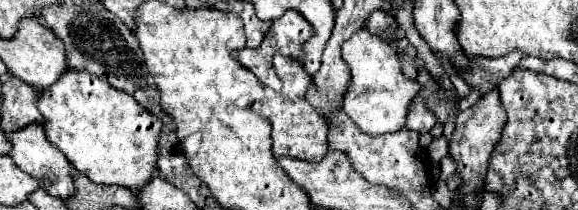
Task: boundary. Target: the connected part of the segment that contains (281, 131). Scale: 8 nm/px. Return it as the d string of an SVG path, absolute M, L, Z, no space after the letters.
M275 56L273 66L283 82L283 88L281 92L265 92L259 102L261 116L265 116L273 126L271 130L273 154L277 158L287 156L287 158L297 158L297 160L307 160L307 162L319 162L329 150L327 122L323 114L319 114L305 98L307 86L311 84L311 76L303 70L299 60L293 60L287 56Z

